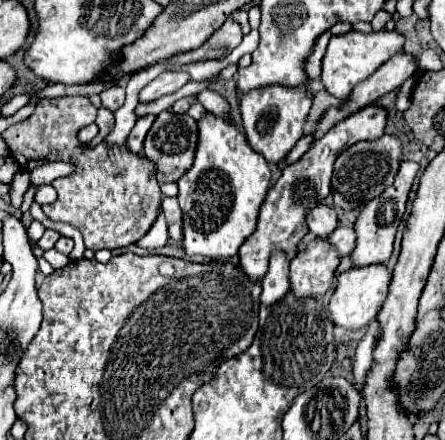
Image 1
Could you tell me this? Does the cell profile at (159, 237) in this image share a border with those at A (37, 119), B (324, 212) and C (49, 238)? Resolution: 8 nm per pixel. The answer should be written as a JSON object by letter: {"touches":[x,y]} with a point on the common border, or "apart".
{"A":{"touches":[149,228]},"B":"apart","C":"apart"}

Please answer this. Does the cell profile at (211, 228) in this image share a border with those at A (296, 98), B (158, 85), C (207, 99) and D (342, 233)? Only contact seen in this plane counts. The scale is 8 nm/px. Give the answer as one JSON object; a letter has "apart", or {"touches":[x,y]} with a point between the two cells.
{"A":{"touches":[255,150]},"B":"apart","C":{"touches":[218,116]},"D":"apart"}

